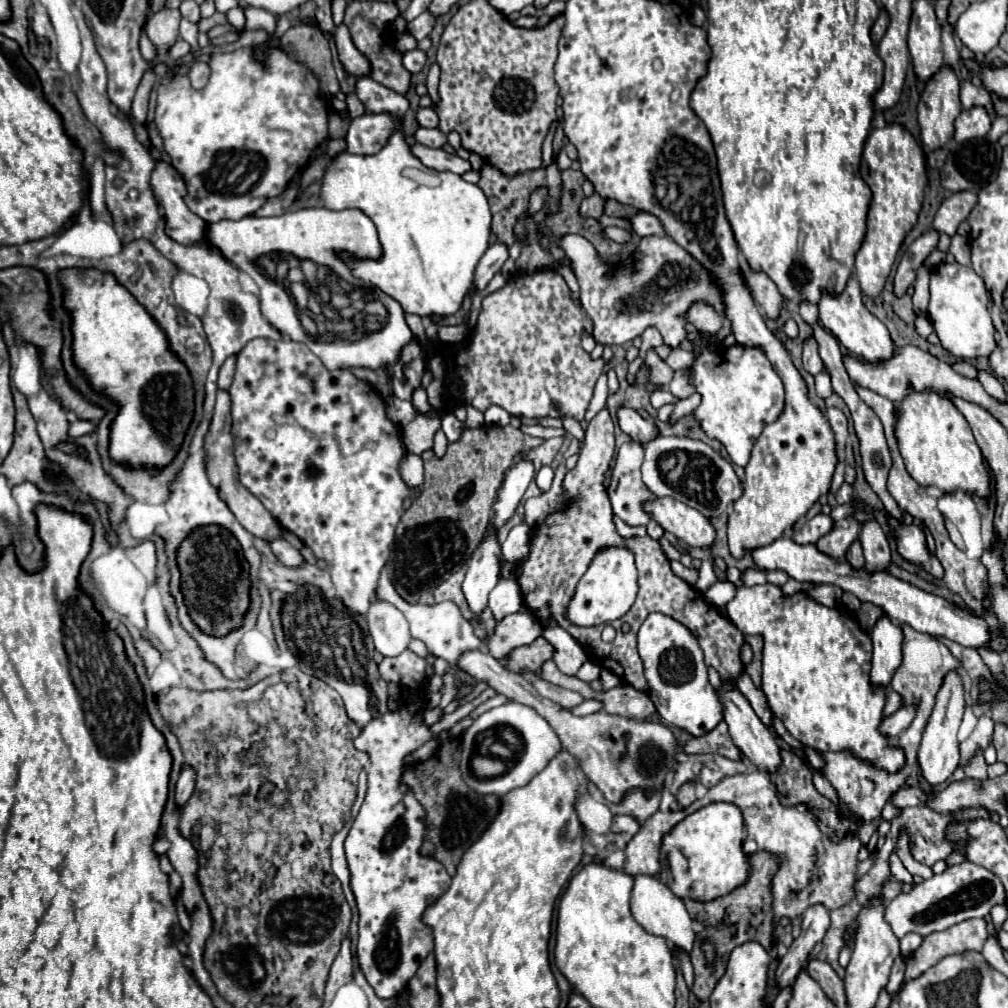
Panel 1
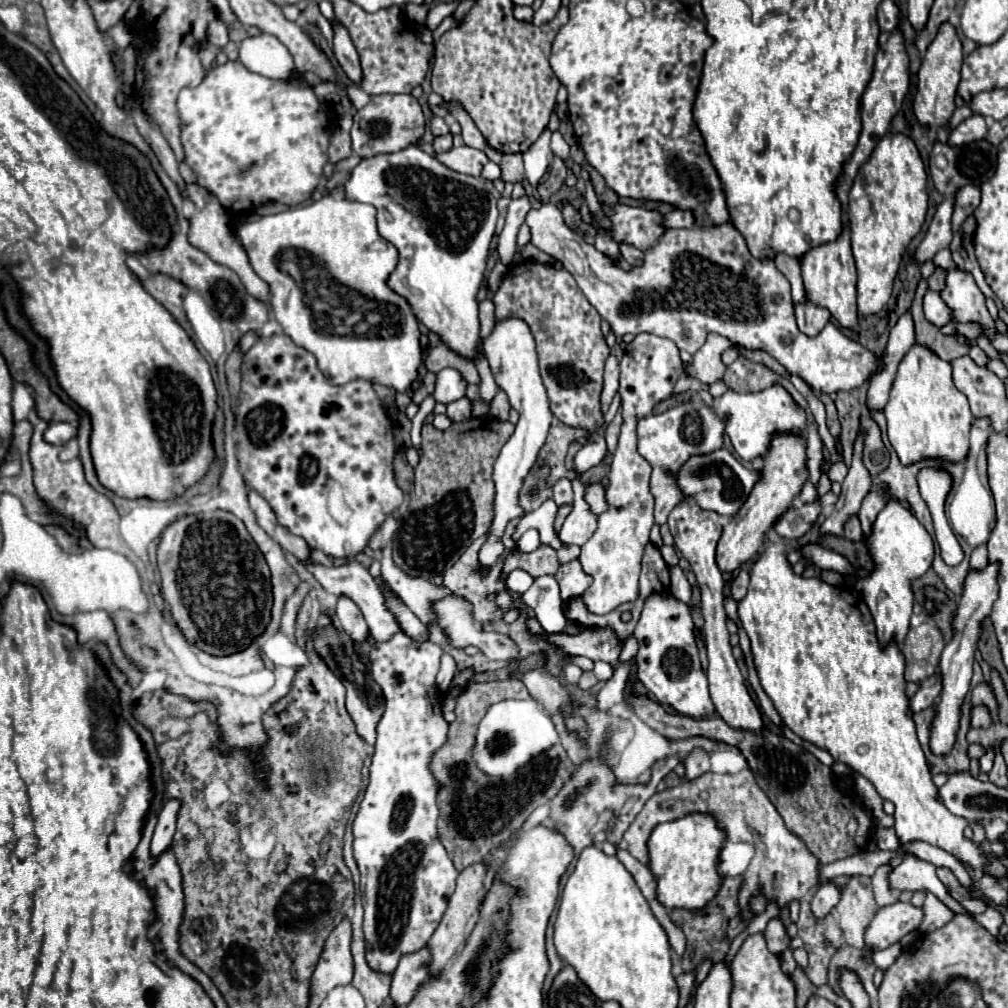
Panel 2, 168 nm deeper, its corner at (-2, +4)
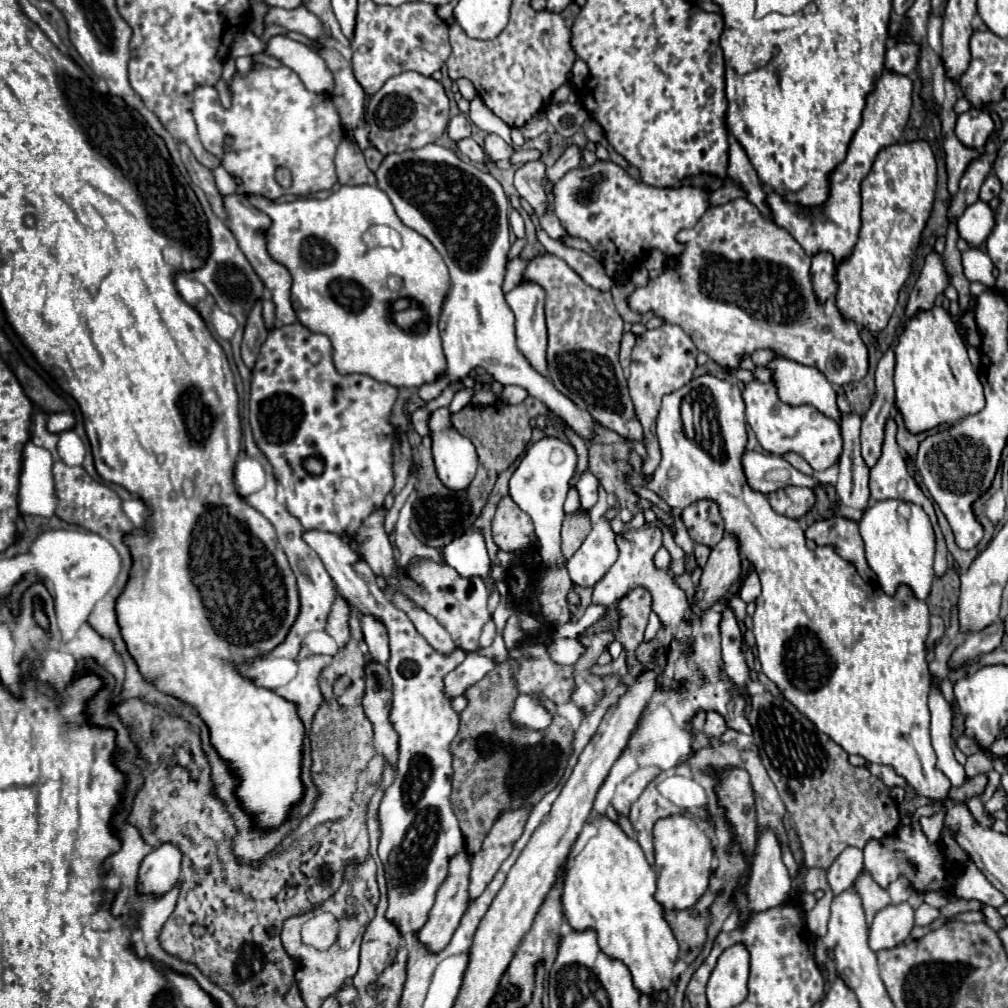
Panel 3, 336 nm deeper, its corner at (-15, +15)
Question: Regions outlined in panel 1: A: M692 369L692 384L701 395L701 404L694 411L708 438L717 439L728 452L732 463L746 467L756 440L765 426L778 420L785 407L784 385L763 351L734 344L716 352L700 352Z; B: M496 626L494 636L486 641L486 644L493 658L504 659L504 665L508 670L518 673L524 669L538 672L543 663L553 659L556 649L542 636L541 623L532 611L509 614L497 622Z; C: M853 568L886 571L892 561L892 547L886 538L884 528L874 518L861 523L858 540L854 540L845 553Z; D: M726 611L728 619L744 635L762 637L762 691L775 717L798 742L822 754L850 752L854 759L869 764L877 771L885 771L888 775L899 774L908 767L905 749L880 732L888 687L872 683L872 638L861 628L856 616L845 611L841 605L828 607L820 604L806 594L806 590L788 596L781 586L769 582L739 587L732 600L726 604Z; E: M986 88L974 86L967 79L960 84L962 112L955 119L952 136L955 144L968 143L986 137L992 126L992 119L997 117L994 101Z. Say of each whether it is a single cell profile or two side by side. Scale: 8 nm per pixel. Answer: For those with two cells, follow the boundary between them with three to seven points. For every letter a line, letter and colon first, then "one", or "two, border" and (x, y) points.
A: one
B: two, border (541, 635), (529, 643), (515, 647), (503, 658)
C: two, border (859, 539), (862, 553), (865, 566)
D: one
E: two, border (963, 109), (980, 106), (992, 118)

